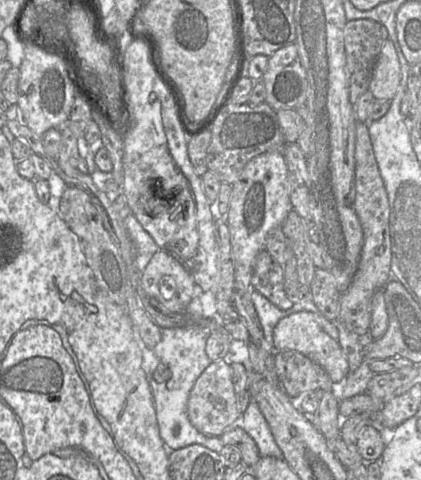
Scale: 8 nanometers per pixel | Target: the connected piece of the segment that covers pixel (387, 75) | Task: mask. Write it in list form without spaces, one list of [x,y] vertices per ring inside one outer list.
[[[389,38],[384,42],[374,65],[369,89],[377,100],[395,97],[401,81],[401,66],[395,46]]]

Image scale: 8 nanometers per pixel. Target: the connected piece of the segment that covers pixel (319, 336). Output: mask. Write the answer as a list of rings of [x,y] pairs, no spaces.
[[[298,311],[280,319],[273,329],[273,345],[277,351],[293,350],[307,356],[327,372],[333,383],[343,383],[350,373],[347,358],[338,340],[324,331],[312,312]]]

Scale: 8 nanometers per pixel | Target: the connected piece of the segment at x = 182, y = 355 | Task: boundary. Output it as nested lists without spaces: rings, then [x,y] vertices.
[[[211,290],[204,291],[200,295],[194,296],[185,309],[185,313],[192,319],[192,322],[182,327],[162,329],[161,339],[153,348],[154,356],[150,369],[147,372],[147,380],[153,395],[159,434],[169,451],[198,444],[219,453],[221,449],[225,447],[220,437],[205,435],[199,432],[191,424],[187,415],[187,404],[193,385],[204,369],[212,362],[205,352],[206,341],[213,328],[222,327],[215,326],[216,304],[216,294]]]

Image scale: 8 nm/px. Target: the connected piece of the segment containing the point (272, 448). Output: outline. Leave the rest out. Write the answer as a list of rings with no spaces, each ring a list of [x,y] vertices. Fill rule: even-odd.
[[[251,401],[246,410],[236,421],[235,426],[244,429],[255,441],[261,457],[282,458],[282,451],[277,445],[271,429],[255,401]]]

